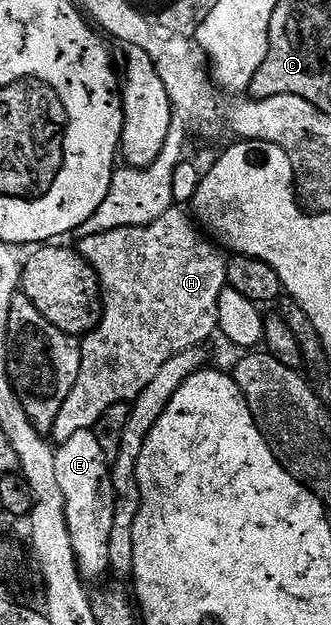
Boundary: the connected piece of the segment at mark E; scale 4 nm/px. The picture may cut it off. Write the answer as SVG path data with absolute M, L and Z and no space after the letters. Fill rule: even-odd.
M94 430L78 431L69 441L55 447L57 485L65 497L65 521L73 537L73 553L84 580L99 579L110 572L109 529L115 516L115 490L111 468Z

